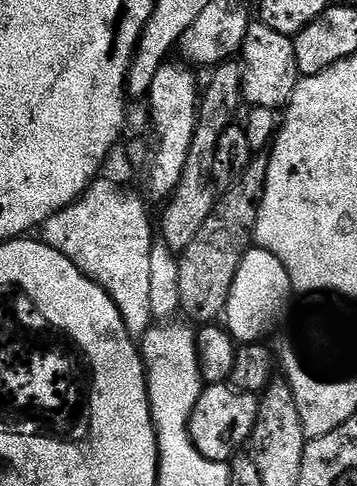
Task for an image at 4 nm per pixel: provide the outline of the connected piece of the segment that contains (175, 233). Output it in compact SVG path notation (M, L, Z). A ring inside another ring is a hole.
M229 59L211 69L212 81L208 89L203 89L200 98L200 114L196 118L196 133L194 142L190 146L190 154L186 158L186 166L182 170L182 178L178 182L176 191L167 201L168 209L164 218L159 220L158 228L164 231L163 243L167 244L171 252L184 252L198 230L210 218L210 210L214 210L218 199L218 189L209 166L214 162L214 150L218 146L218 138L222 130L226 130L237 119L236 111L242 108L244 98L244 65L235 59ZM161 224L161 226L160 226Z

